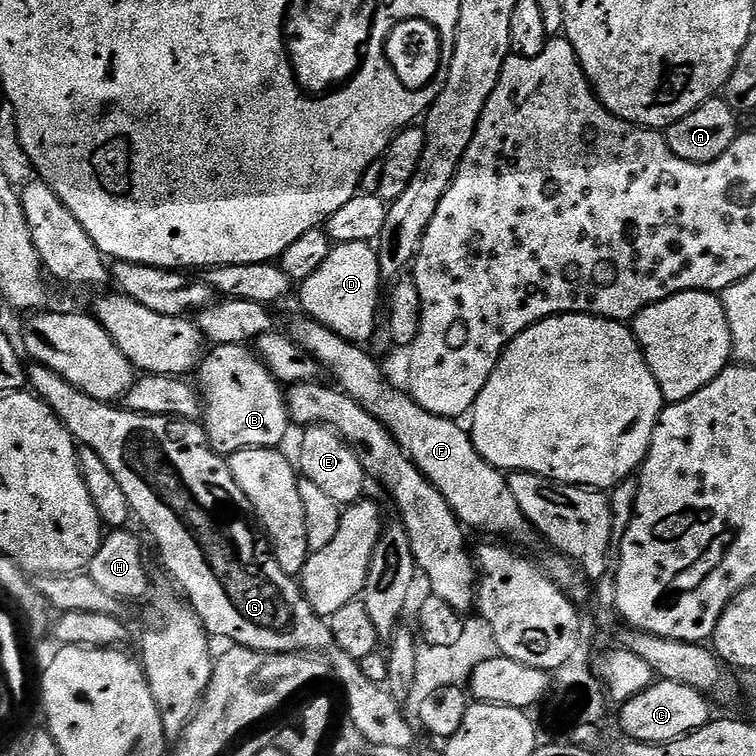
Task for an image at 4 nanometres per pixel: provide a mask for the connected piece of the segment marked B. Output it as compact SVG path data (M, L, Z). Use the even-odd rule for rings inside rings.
M248 344L215 345L201 359L199 376L198 391L206 401L202 427L208 434L208 444L218 455L227 458L247 448L281 447L290 425L286 392Z

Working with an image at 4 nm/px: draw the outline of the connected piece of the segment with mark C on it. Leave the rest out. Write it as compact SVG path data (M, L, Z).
M657 679L637 696L619 705L620 728L632 742L661 744L677 740L684 733L693 732L708 724L710 719L708 700L709 697L705 693L690 686Z

